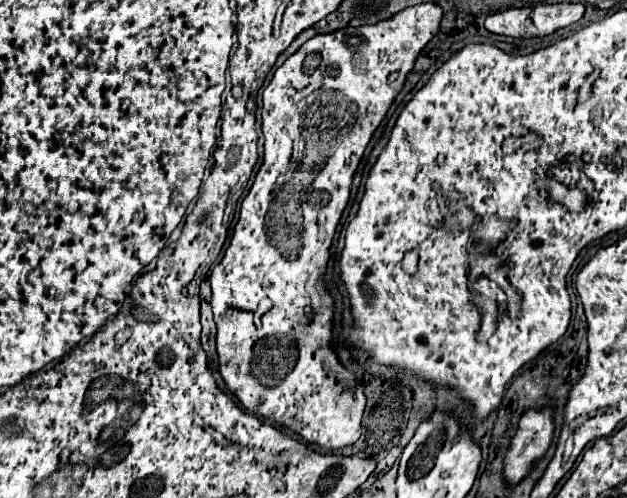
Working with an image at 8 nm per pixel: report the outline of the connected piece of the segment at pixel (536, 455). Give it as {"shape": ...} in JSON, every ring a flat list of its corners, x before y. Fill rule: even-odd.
{"shape":[[529,410,521,416,519,428,511,440,511,450,505,456,505,480,521,482,539,460,553,438,551,410]]}

